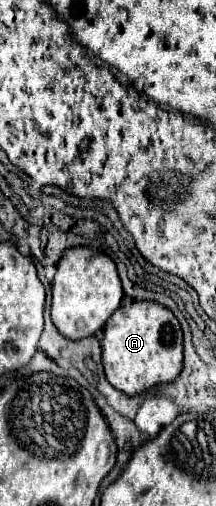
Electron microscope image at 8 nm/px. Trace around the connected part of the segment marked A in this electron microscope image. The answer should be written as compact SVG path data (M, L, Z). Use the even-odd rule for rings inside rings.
M125 301L103 329L103 367L107 381L125 395L173 383L183 369L183 331L177 317L153 301Z

